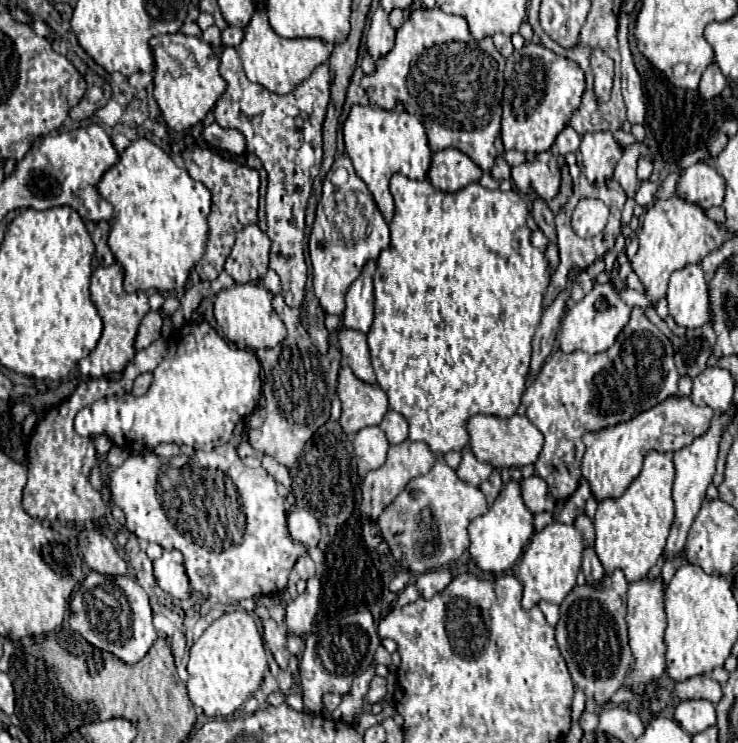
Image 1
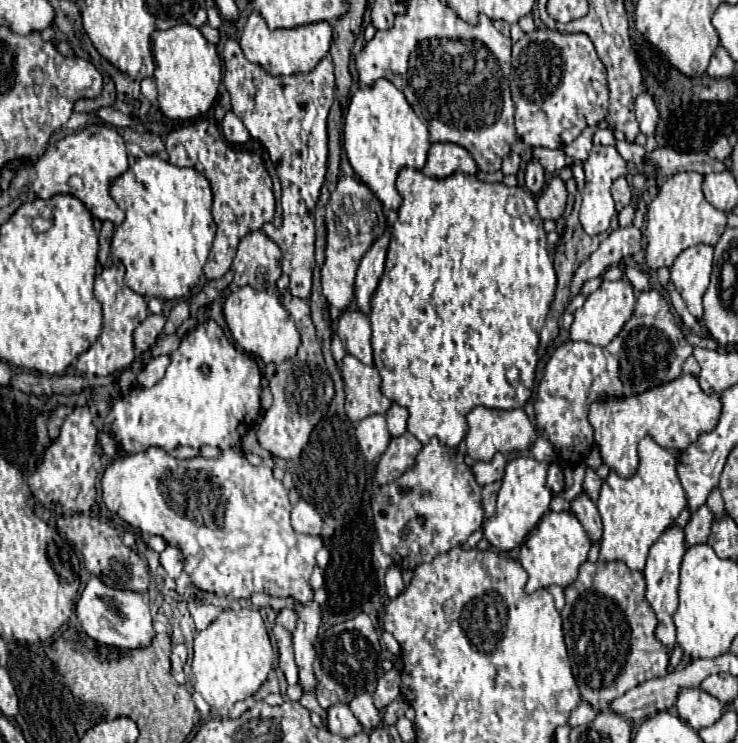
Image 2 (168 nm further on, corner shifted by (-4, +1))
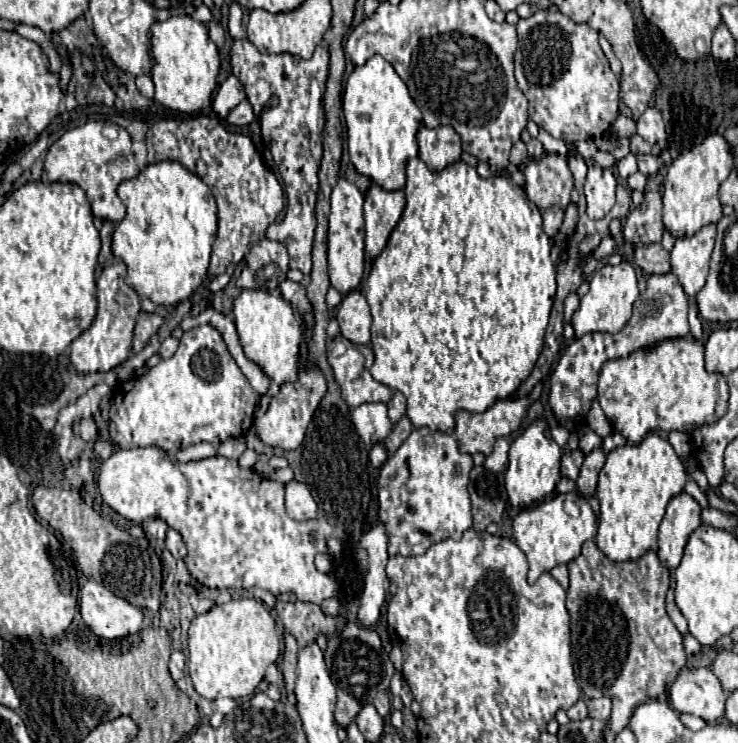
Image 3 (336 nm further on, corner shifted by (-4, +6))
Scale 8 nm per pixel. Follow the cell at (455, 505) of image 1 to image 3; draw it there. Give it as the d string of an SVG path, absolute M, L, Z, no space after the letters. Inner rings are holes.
M414 429L404 445L388 457L378 477L378 519L386 527L388 555L414 557L444 539L460 539L472 527L468 493L472 457L460 453L452 433Z

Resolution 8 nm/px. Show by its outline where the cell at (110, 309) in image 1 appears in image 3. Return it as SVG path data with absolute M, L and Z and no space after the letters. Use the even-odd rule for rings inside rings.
M116 261L102 269L96 287L98 287L98 313L90 329L86 329L78 339L70 345L70 361L80 373L92 373L94 365L98 371L110 371L116 365L124 363L132 351L132 331L134 323L140 315L140 299L138 293L124 283L126 265ZM96 357L96 363L94 363Z

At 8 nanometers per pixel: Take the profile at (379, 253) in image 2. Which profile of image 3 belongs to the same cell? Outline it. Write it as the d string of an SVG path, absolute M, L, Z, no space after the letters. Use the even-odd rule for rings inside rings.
M372 185L366 203L364 203L364 219L366 219L366 259L374 261L386 247L392 229L402 217L406 197L400 191L384 191L378 185Z

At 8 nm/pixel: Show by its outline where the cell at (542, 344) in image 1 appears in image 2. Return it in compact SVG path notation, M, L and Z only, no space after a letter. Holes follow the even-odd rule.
M628 226L628 228L618 228L618 230L610 232L602 240L598 250L584 264L580 264L580 268L576 270L574 280L572 280L572 296L576 296L580 292L582 282L602 276L606 268L618 264L622 258L632 256L640 250L642 250L642 232L640 232L640 228Z

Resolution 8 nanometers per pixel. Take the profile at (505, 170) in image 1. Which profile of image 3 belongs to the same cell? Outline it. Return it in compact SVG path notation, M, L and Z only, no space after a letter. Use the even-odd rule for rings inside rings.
M522 141L514 143L514 145L512 145L512 151L510 151L510 163L512 163L512 165L522 165L526 159L528 159L528 155L526 155L526 145L524 145Z

